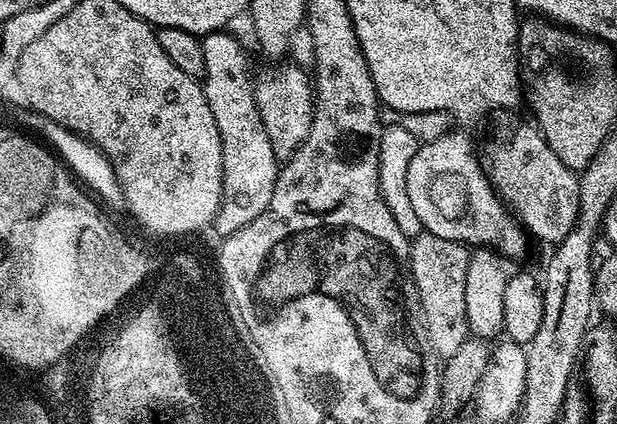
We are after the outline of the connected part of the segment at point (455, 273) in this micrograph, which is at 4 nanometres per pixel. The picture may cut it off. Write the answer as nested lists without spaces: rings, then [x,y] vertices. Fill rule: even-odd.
[[[421,231],[411,241],[408,250],[408,271],[412,273],[412,280],[416,283],[422,316],[424,312],[422,324],[430,346],[440,358],[453,356],[458,346],[462,346],[462,342],[470,336],[466,322],[466,266],[469,255],[469,249],[465,245],[438,238],[426,231]]]

